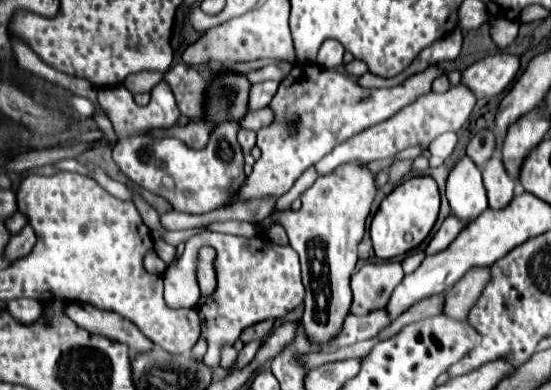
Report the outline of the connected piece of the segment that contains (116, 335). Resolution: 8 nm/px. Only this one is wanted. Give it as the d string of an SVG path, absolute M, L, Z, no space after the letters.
M79 301L79 303L67 303L65 313L79 327L111 339L119 339L119 343L125 343L135 351L149 351L153 347L151 339L147 339L139 331L139 327L135 327L129 319L119 317L115 311L99 311L97 307Z

